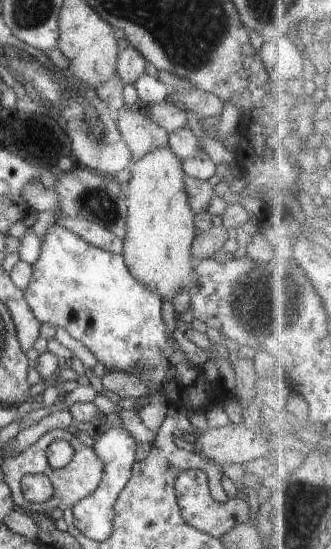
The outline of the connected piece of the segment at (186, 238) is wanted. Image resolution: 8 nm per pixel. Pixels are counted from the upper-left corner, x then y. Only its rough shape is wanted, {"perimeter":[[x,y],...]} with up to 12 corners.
{"perimeter":[[183,159],[131,166],[122,253],[161,296],[195,286]]}

